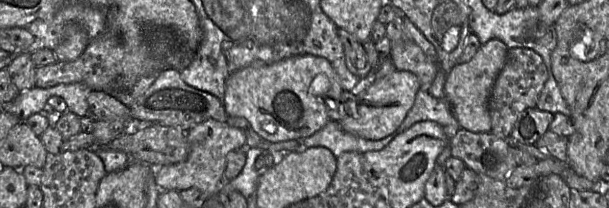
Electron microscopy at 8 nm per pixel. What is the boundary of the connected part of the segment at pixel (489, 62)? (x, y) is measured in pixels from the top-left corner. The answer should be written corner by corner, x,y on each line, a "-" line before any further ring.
490,39
481,45
469,62
455,65
447,75
444,85
445,98
460,128
474,133
491,132
488,100
493,84
505,64
508,50
501,40

